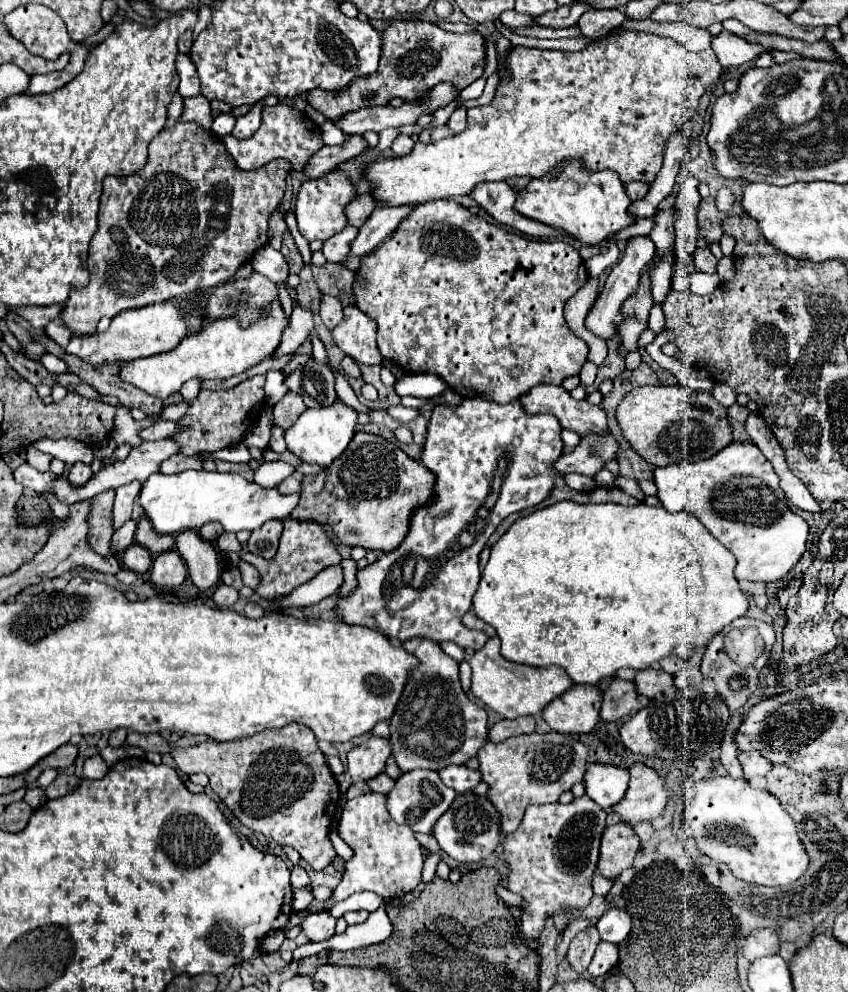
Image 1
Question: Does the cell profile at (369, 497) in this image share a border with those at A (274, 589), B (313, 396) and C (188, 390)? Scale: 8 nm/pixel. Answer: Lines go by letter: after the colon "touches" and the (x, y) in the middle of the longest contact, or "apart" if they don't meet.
A: touches (306, 520)
B: apart
C: apart

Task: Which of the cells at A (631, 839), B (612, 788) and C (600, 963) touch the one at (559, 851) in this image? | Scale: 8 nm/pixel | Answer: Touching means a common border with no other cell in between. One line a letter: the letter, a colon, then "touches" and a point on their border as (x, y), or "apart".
A: touches (599, 852)
B: touches (593, 800)
C: apart

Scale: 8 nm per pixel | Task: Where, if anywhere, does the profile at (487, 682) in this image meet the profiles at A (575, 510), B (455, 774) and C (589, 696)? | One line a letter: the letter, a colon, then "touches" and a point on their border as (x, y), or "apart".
A: touches (531, 666)
B: apart
C: touches (556, 697)

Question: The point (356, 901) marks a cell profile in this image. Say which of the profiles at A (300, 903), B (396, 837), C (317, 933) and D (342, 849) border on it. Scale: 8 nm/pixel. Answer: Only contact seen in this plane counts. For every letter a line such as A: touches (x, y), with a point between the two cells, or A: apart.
A: apart
B: touches (362, 891)
C: touches (332, 915)
D: apart

